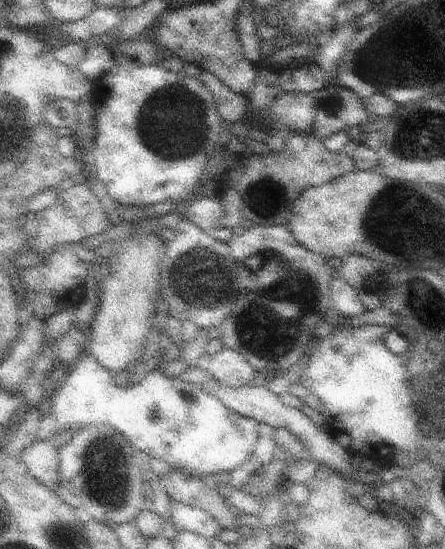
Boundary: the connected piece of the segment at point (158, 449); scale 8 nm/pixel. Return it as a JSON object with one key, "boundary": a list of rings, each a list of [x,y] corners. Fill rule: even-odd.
{"boundary":[[[88,350],[72,372],[66,374],[66,380],[50,392],[50,400],[52,410],[48,416],[40,418],[38,426],[40,442],[50,442],[56,432],[66,428],[106,424],[128,438],[142,460],[160,458],[168,466],[174,466],[174,470],[190,472],[200,480],[222,472],[230,474],[246,464],[260,438],[258,420],[226,408],[214,394],[196,384],[168,378],[154,370],[138,386],[116,386],[112,382],[112,372]]]}

